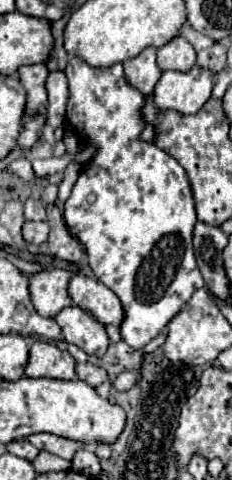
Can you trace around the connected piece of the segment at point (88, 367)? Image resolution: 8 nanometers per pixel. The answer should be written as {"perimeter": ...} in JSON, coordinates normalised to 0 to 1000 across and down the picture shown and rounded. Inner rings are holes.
{"perimeter":[[[349,756],[349,760],[332,760],[332,765],[323,765],[323,777],[332,777],[332,785],[341,785],[349,794],[384,798],[392,806],[418,806],[418,802],[435,802],[435,798],[461,794],[453,769],[435,769],[435,765],[401,760],[401,756]]]}

